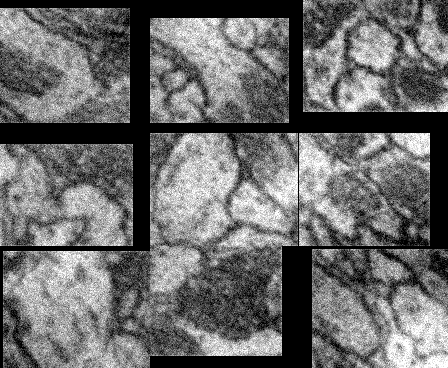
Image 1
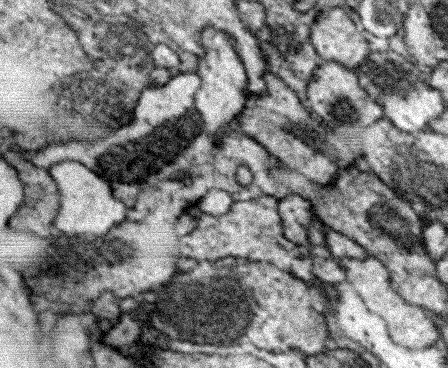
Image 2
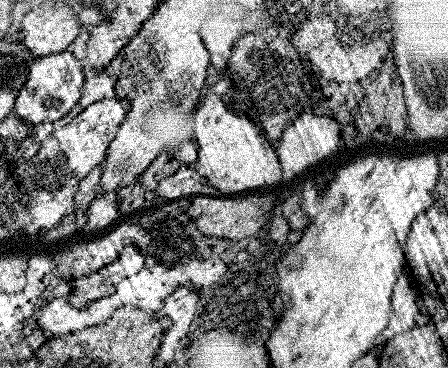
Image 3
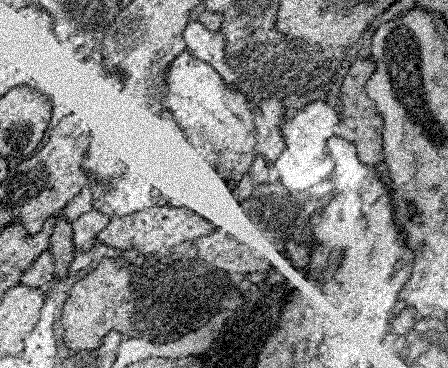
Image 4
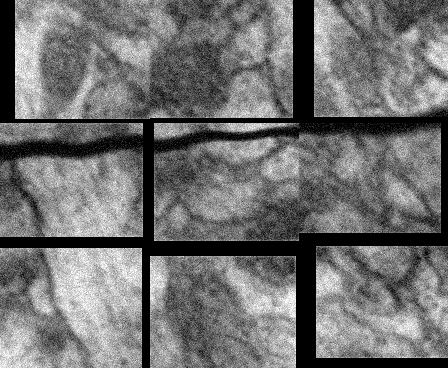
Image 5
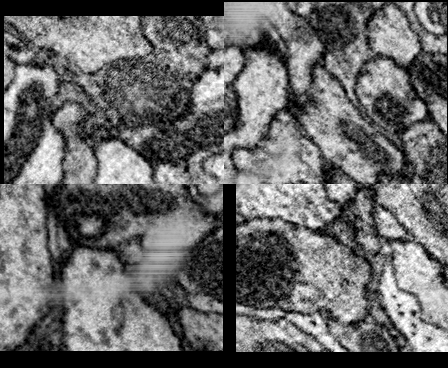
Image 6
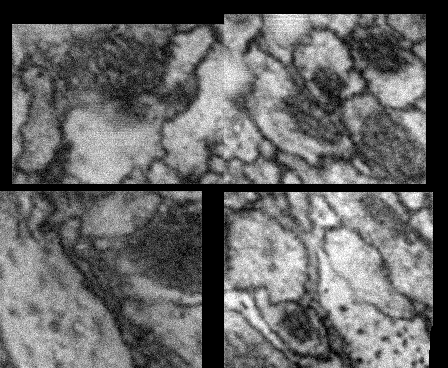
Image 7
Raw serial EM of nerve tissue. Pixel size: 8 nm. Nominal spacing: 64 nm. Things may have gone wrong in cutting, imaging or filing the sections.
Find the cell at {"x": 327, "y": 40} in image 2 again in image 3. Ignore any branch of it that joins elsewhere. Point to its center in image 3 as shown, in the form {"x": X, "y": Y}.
{"x": 45, "y": 31}

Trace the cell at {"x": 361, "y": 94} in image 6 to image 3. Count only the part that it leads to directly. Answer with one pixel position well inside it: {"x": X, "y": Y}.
{"x": 52, "y": 85}

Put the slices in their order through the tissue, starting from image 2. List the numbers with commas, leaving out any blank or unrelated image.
2, 6, 7, 4, 1, 5, 3

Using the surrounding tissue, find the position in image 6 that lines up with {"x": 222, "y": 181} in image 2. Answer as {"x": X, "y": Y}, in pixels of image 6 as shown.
{"x": 255, "y": 162}

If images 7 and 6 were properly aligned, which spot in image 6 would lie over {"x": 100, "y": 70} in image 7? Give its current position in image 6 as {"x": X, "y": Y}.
{"x": 139, "y": 101}

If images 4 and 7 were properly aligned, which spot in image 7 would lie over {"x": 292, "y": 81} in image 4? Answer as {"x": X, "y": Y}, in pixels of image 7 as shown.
{"x": 113, "y": 82}

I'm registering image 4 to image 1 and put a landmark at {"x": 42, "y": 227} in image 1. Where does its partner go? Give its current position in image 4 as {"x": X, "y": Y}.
{"x": 350, "y": 141}

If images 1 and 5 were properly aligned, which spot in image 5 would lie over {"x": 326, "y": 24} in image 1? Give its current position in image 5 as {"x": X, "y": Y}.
{"x": 401, "y": 15}

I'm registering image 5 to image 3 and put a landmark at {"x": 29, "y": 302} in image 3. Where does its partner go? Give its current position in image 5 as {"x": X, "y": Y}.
{"x": 434, "y": 306}

